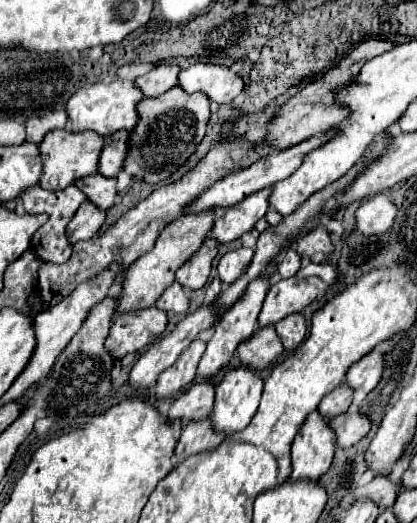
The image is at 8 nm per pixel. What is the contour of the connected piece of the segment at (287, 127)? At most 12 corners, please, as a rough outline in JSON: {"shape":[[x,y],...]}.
{"shape":[[362,41],[276,113],[262,143],[290,149],[338,127],[348,109],[334,91],[394,47]]}

